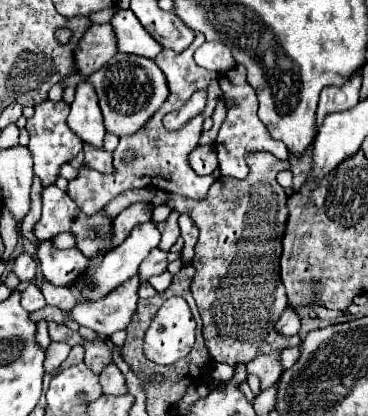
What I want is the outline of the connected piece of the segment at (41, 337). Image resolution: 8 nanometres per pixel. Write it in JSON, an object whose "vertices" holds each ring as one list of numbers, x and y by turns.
{"vertices":[[40,321,36,325,36,329,38,329,38,333,36,333,36,343,38,343,38,347,42,347,42,349,48,349,48,345,52,343,52,339,50,339,50,335,48,335,47,321]]}

